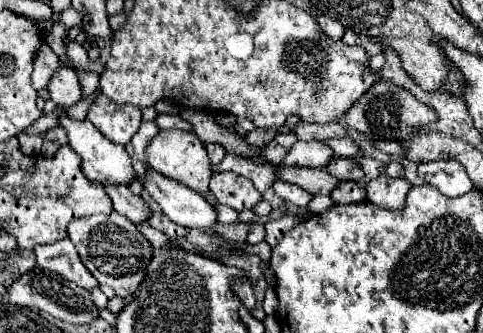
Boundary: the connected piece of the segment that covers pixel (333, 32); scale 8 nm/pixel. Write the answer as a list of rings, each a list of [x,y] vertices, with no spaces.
[[[318,16],[316,20],[318,20],[322,32],[324,32],[328,38],[332,38],[332,40],[342,40],[342,36],[344,36],[344,32],[346,32],[346,28],[344,28],[342,24],[338,24],[336,20],[332,20],[332,18],[328,18],[328,16]]]

